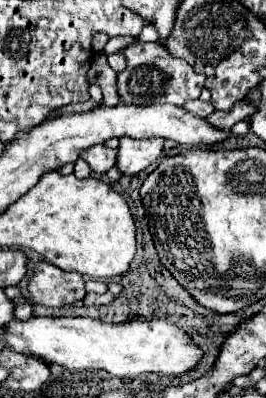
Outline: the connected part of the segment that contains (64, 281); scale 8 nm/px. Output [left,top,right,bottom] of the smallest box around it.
[30,262,86,306]

